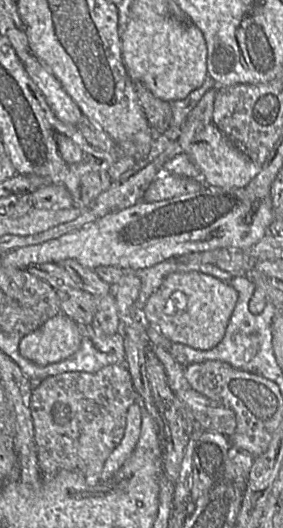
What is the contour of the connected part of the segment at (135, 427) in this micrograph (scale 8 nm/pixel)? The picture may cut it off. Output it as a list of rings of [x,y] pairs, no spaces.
[[[134,403],[126,414],[126,426],[123,438],[113,451],[99,476],[99,483],[110,480],[125,464],[133,453],[141,432],[142,415],[139,404]]]

